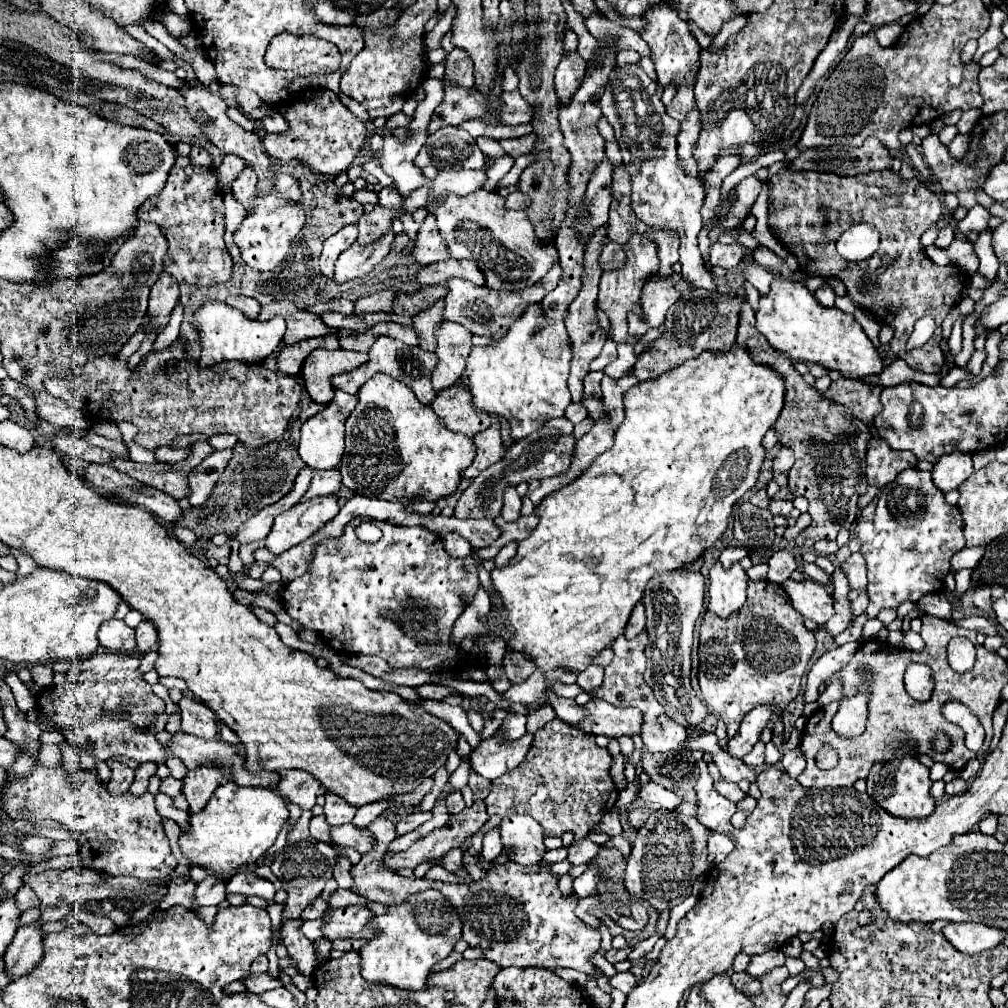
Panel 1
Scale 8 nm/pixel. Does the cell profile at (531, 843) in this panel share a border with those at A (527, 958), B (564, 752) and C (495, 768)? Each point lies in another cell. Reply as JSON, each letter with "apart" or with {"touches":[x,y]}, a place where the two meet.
{"A":{"touches":[524,865]},"B":{"touches":[530,816]},"C":"apart"}

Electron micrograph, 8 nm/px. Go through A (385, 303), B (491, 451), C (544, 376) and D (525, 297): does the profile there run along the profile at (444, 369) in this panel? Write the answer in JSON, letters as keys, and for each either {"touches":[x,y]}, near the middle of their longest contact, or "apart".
{"A":"apart","B":"apart","C":{"touches":[466,360]},"D":{"touches":[461,325]}}

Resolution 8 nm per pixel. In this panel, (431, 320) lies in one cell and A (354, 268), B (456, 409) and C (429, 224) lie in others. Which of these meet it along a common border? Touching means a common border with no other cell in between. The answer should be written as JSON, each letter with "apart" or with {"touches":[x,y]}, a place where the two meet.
{"A":"apart","B":"apart","C":"apart"}

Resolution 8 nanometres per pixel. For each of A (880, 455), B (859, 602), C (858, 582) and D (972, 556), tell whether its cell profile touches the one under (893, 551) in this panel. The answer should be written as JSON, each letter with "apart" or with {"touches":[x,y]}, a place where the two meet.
{"A":{"touches":[897,476]},"B":{"touches":[868,599]},"C":{"touches":[865,567]},"D":{"touches":[953,556]}}

